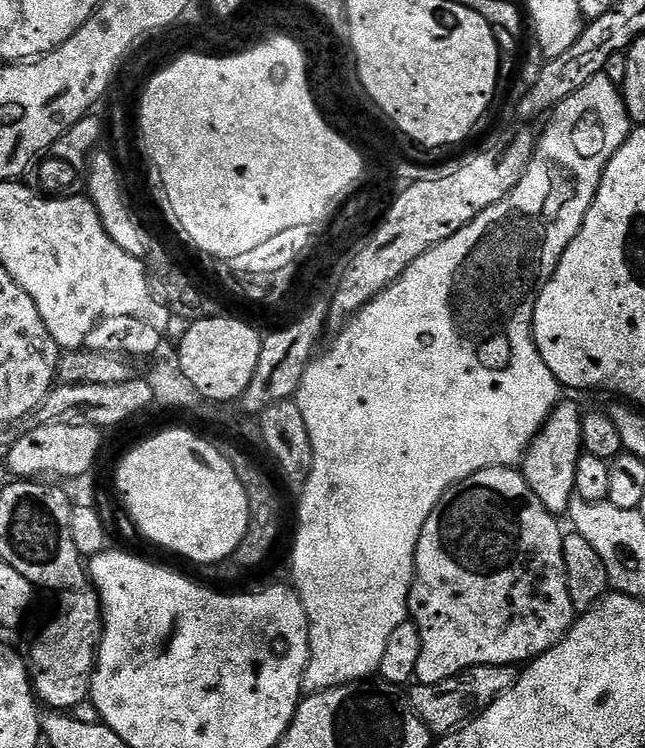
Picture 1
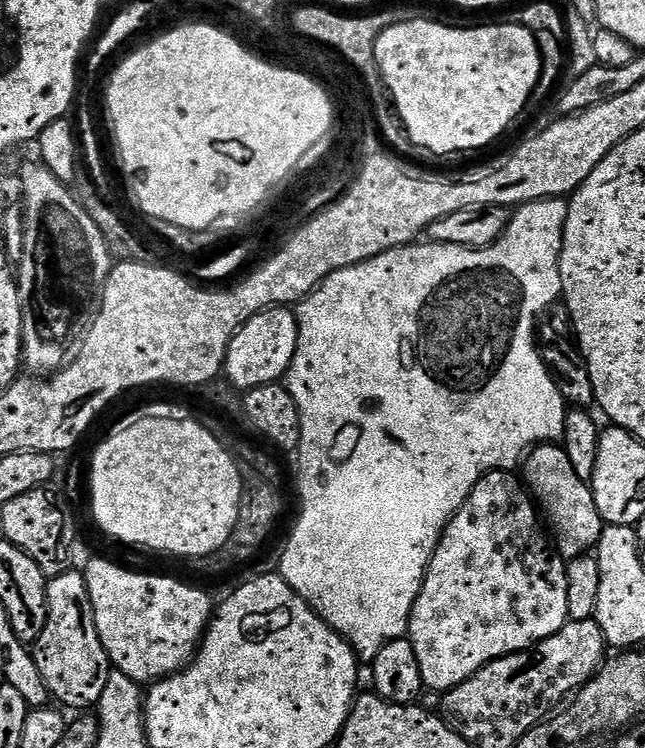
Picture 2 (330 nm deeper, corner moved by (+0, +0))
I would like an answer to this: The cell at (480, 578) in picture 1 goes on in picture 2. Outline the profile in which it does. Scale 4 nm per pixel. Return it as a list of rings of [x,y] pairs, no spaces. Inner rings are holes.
[[[508,470],[499,472],[487,472],[474,486],[474,490],[466,498],[466,502],[454,514],[454,518],[444,528],[442,538],[432,555],[432,561],[428,564],[428,573],[424,576],[424,584],[420,588],[418,598],[412,607],[410,622],[408,623],[407,639],[412,641],[414,654],[418,654],[418,670],[422,670],[422,682],[425,689],[433,688],[437,694],[450,691],[454,686],[466,682],[470,678],[489,664],[491,660],[497,660],[503,656],[509,656],[515,652],[524,652],[527,648],[533,648],[538,642],[558,634],[562,626],[568,623],[568,611],[566,610],[566,570],[567,563],[563,556],[556,551],[542,527],[541,517],[538,509],[519,475]]]

